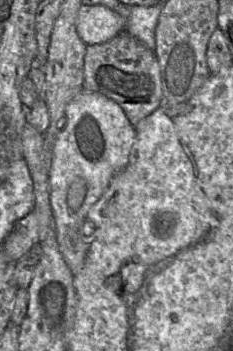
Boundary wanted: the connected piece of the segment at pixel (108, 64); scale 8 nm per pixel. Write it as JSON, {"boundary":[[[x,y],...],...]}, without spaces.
{"boundary":[[[127,31],[103,44],[86,47],[83,87],[115,101],[135,128],[163,103],[161,70],[153,50]]]}

